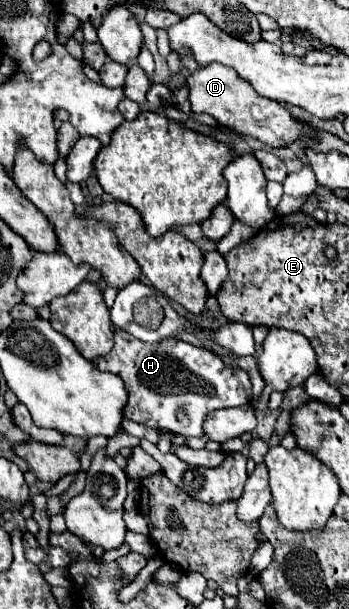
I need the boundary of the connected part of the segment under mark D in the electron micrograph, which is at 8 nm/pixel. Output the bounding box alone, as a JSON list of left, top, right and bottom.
[185,65,309,147]

